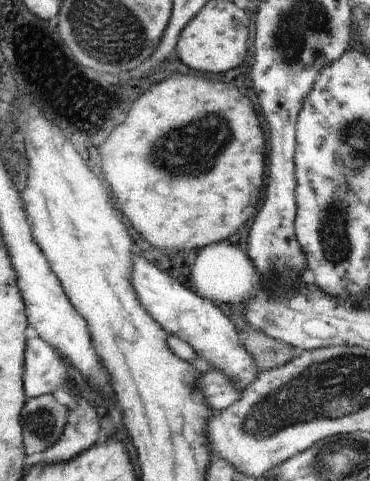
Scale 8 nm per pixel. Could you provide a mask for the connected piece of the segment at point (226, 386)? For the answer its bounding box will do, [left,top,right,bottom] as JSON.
[198,369,242,411]

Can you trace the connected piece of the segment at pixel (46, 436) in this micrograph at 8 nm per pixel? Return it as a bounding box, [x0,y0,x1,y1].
[22,393,67,456]

